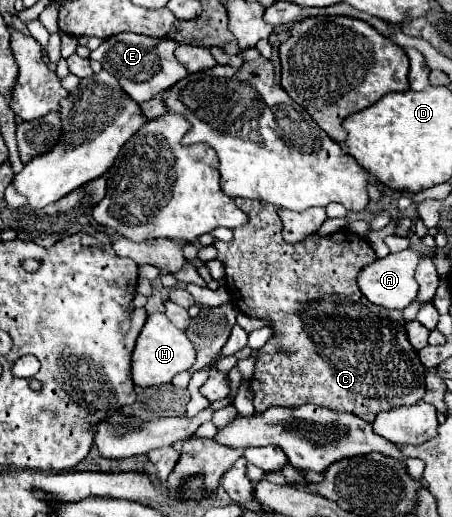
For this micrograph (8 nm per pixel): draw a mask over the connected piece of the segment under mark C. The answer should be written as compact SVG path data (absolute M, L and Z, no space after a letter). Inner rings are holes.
M236 197L234 203L248 215L248 223L234 229L234 239L230 243L214 243L218 249L216 259L224 263L226 285L234 305L248 317L268 319L274 331L268 343L258 351L256 371L250 381L255 413L263 413L271 406L298 407L312 403L334 411L354 413L372 423L380 411L418 403L426 391L426 367L408 341L402 311L370 303L356 283L360 269L376 261L376 253L366 239L342 229L328 237L310 235L302 243L286 243L280 233L282 223L274 205L242 197ZM280 345L284 353L276 353Z

